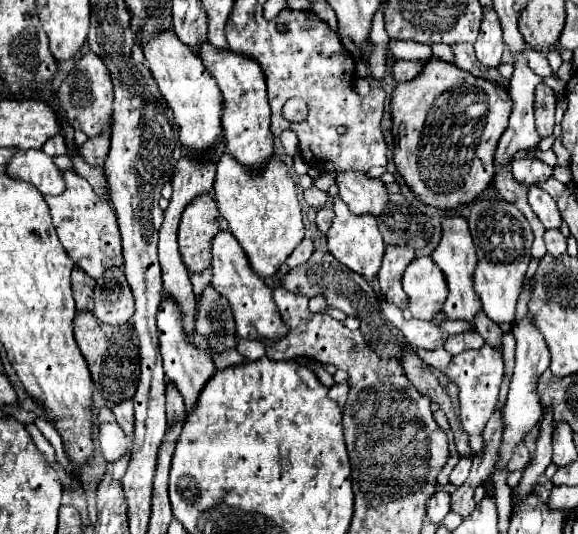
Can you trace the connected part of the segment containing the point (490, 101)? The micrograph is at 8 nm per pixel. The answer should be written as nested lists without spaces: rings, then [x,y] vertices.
[[[438,59],[428,61],[422,75],[412,81],[398,83],[392,93],[392,135],[394,135],[394,165],[410,191],[426,205],[448,211],[474,201],[494,177],[494,151],[512,111],[510,95],[504,87],[478,79],[456,65]]]

